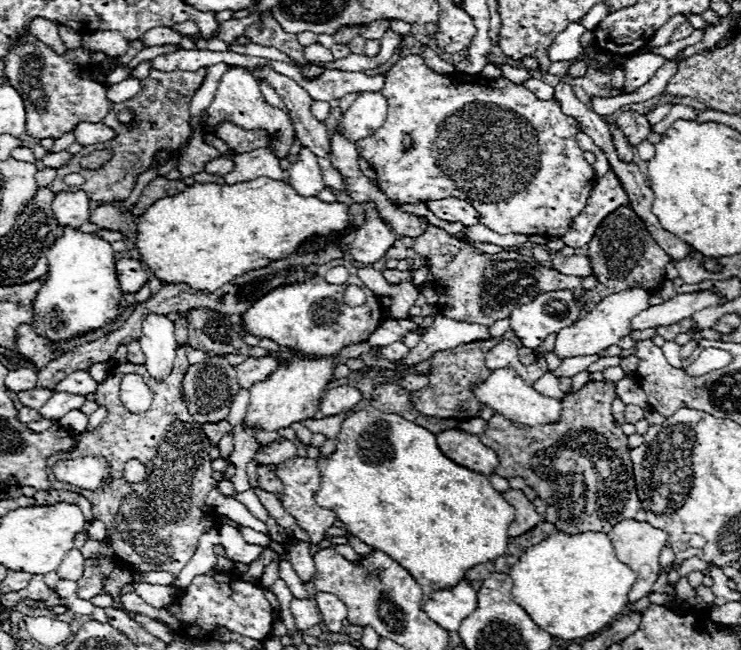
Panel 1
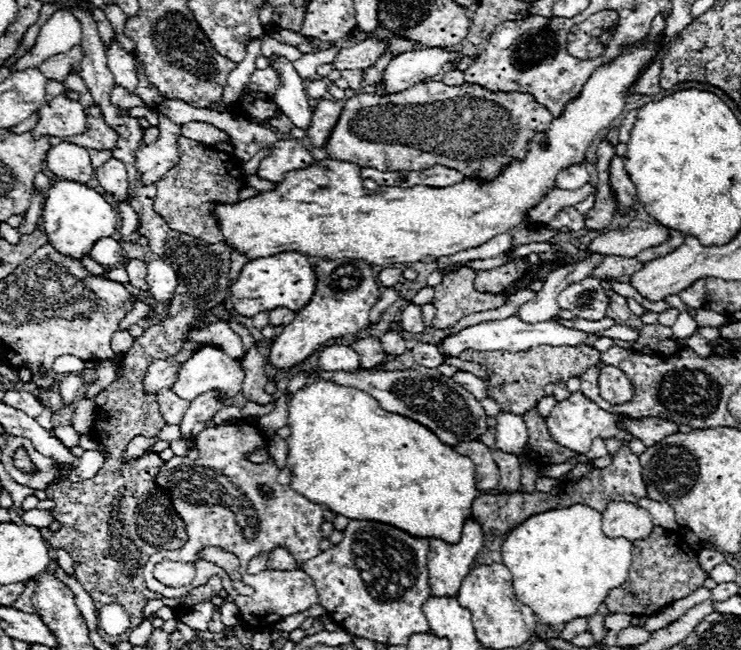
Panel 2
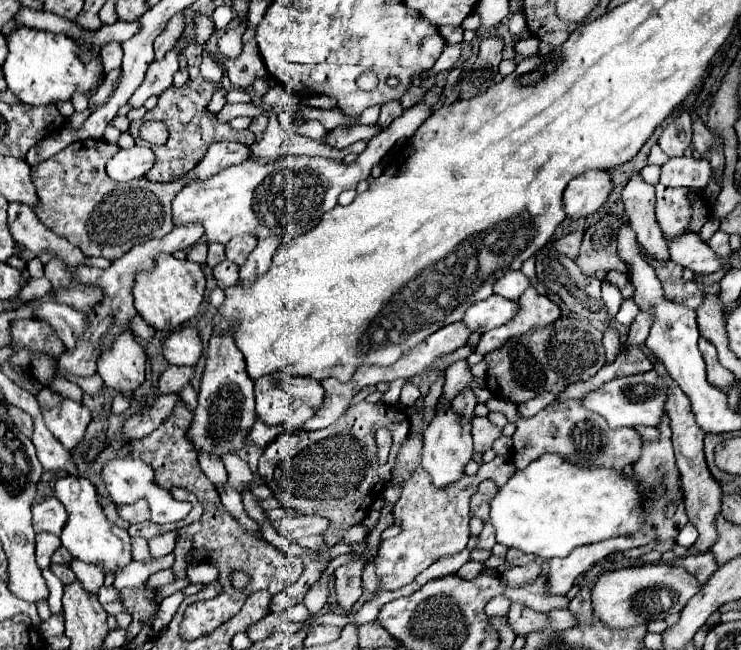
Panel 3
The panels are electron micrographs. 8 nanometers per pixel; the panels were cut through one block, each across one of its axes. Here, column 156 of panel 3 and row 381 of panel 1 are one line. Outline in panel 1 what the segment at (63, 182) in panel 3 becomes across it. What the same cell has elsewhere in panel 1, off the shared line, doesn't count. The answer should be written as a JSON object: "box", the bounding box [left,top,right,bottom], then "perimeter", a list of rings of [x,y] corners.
{"box":[182,356,240,424],"perimeter":[[[218,356],[206,360],[202,364],[192,364],[186,370],[184,382],[182,382],[182,394],[186,396],[184,402],[188,406],[188,412],[200,424],[226,420],[228,410],[230,410],[230,402],[238,390],[240,390],[240,386],[238,386],[238,378],[236,378],[236,368],[230,366],[228,360],[218,358]]]}

